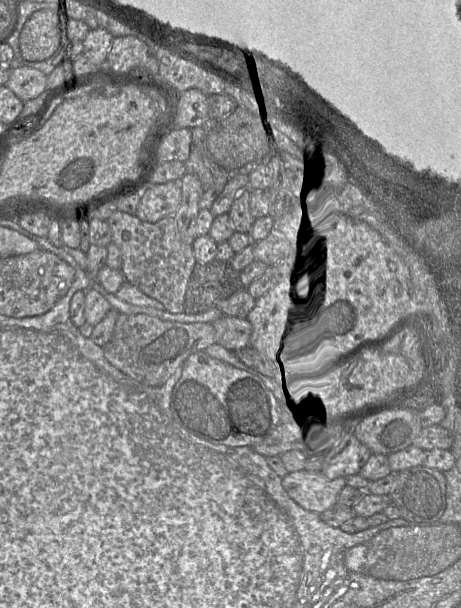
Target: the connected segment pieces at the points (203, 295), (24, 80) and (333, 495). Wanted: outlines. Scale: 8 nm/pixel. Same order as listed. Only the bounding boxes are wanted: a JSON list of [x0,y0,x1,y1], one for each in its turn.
[[184,259,243,313],[6,67,47,102],[282,469,346,514]]

